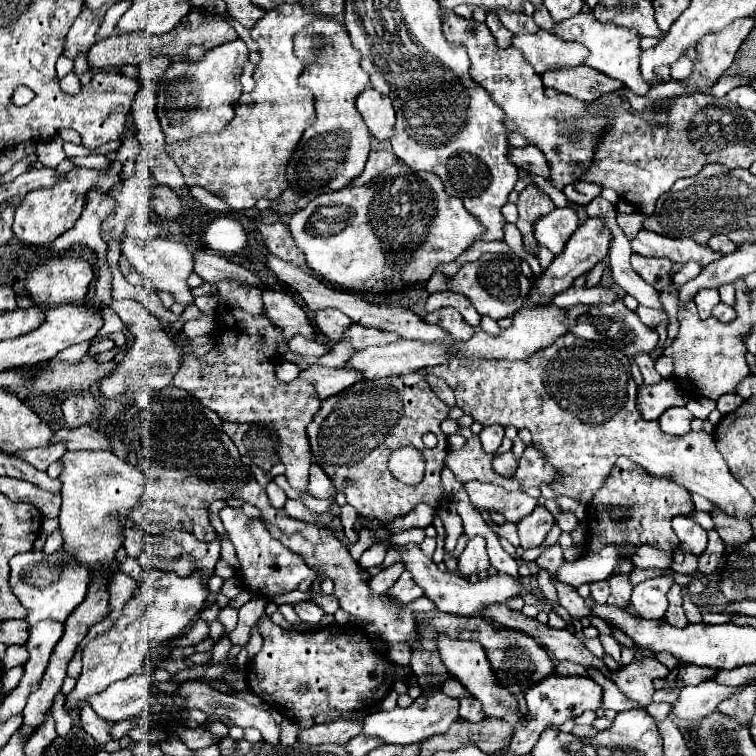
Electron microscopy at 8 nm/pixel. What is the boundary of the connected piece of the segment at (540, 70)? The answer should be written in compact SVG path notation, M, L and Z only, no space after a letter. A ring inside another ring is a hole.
M543 29L537 33L515 35L513 47L523 51L525 59L533 65L537 75L543 75L559 67L585 65L585 59L589 57L589 51L581 43L563 41ZM549 61L563 61L563 63L549 63Z

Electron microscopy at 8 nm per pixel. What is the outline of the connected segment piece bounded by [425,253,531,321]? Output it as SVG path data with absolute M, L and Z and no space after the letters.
M485 253L481 259L463 265L459 269L459 273L451 279L447 279L441 273L433 273L431 279L427 281L425 289L429 293L437 293L437 291L445 291L445 289L463 293L471 299L471 303L477 307L477 311L481 315L489 315L499 321L503 317L515 315L523 307L523 303L527 301L529 291L531 291L531 279L527 279L521 273L521 257L519 255L515 255L515 253L505 253L505 255Z

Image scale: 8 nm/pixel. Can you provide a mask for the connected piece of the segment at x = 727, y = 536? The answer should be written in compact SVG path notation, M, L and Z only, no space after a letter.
M715 509L711 513L713 521L715 521L715 531L719 533L719 537L731 545L731 547L741 547L745 545L749 539L753 539L753 531L751 531L751 523L747 519L733 519L725 513L721 513L721 509Z

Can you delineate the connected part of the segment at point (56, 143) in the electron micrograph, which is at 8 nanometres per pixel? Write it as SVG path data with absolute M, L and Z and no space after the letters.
M57 135L51 141L41 141L37 145L37 155L45 167L57 167L67 157L63 151L63 139Z

